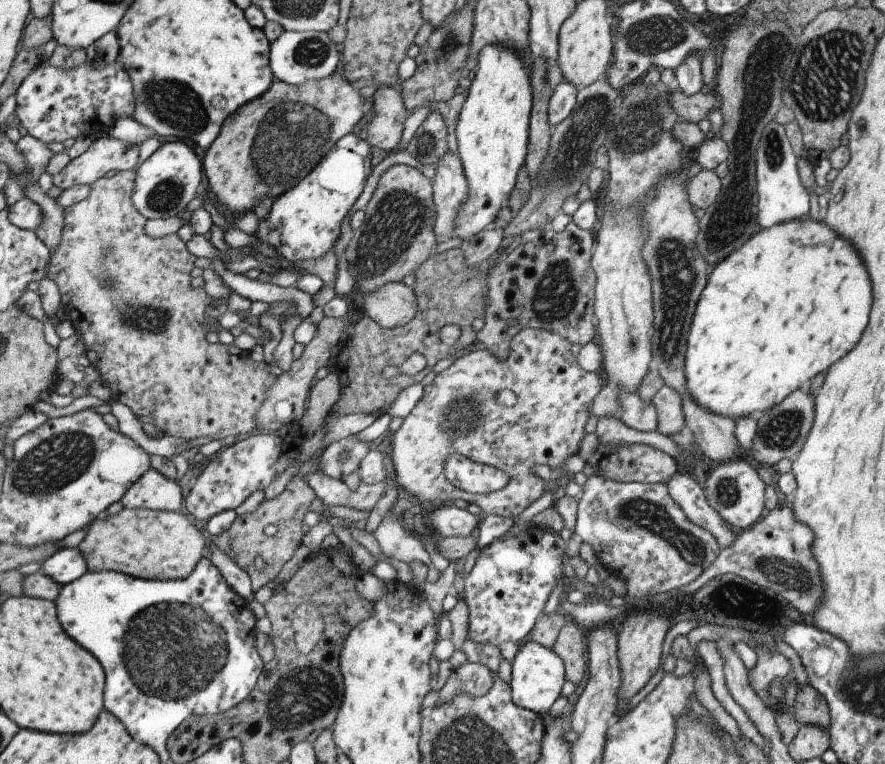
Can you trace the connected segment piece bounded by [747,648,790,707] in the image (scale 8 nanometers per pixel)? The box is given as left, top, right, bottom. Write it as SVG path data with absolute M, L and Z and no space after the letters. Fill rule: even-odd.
M765 648L755 652L757 656L757 663L755 668L747 678L751 688L759 695L759 698L768 705L768 693L767 684L773 680L773 678L784 679L787 672L790 670L790 664L787 659L779 654L767 654Z

